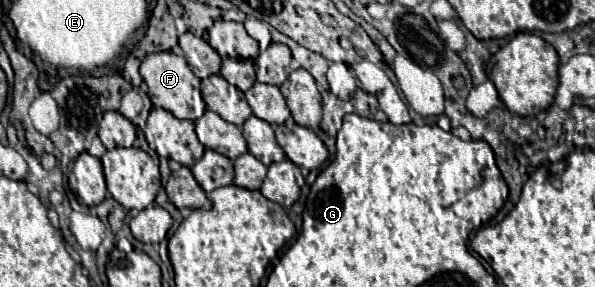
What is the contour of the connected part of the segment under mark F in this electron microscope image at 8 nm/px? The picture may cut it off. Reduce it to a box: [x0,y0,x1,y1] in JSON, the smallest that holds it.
[141,52,205,120]

